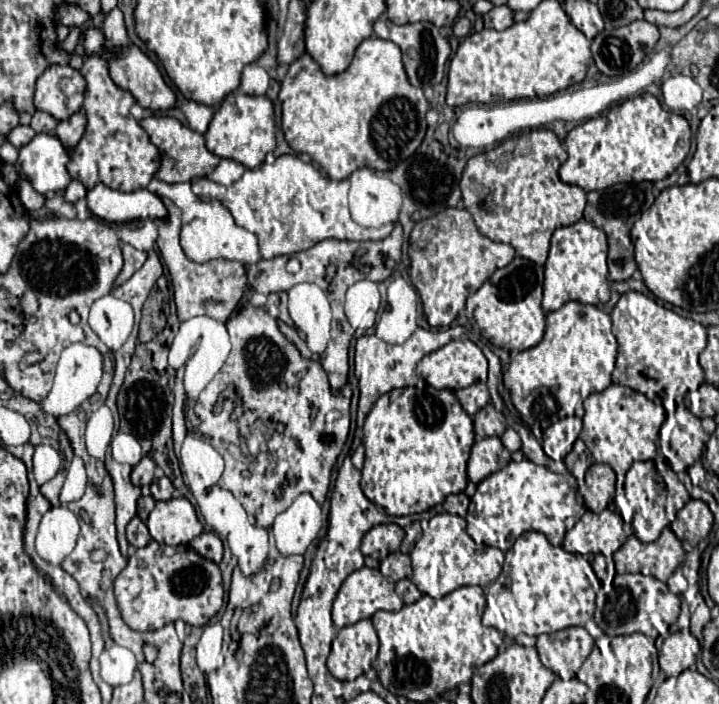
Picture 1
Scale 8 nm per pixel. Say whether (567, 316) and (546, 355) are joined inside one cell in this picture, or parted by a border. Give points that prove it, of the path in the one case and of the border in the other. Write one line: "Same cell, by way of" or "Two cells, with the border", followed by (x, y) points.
Same cell, by way of (566, 324), (558, 338)

